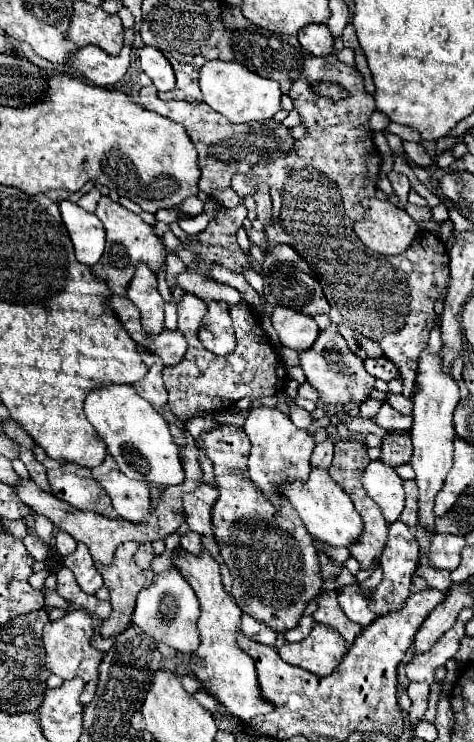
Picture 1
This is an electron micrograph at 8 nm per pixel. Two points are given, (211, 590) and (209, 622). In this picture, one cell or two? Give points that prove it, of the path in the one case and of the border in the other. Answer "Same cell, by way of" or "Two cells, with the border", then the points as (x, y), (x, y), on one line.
Same cell, by way of (216, 605)

